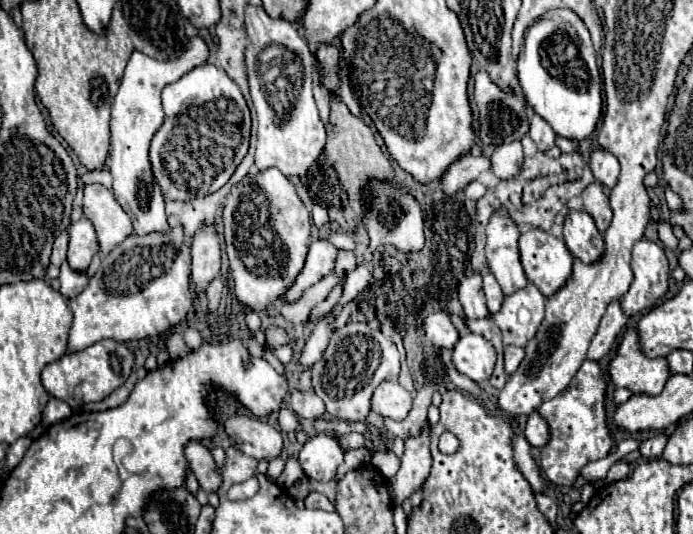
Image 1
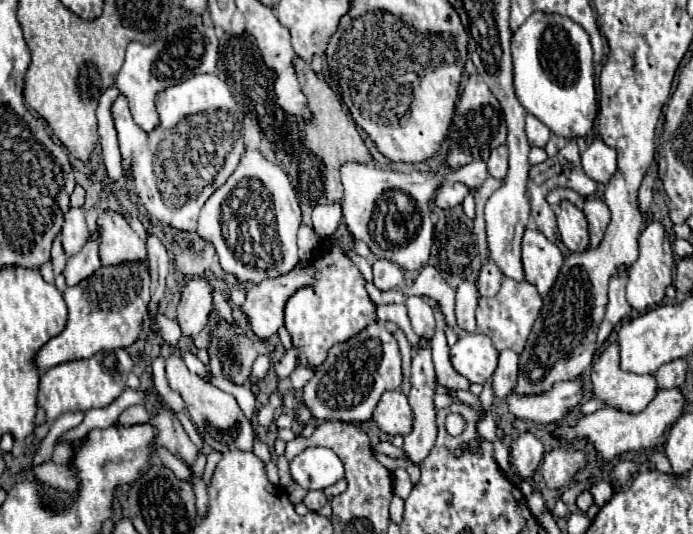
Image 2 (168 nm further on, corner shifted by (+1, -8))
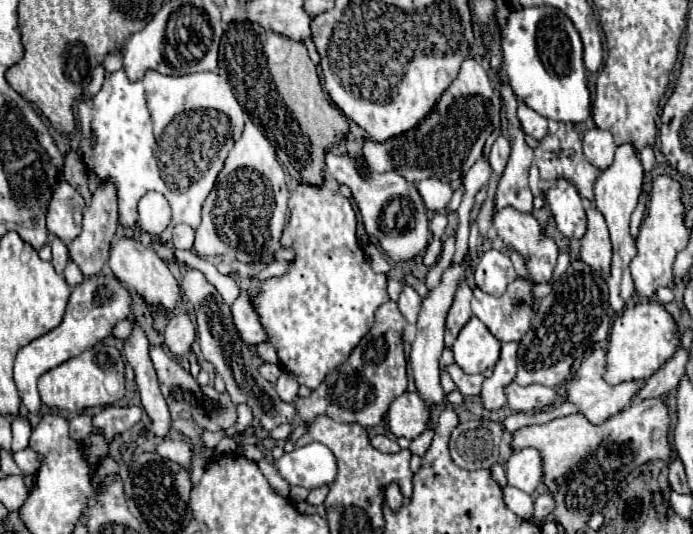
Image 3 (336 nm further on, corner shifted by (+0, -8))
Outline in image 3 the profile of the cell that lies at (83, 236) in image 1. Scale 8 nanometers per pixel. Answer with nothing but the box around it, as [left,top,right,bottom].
[46,179,84,245]

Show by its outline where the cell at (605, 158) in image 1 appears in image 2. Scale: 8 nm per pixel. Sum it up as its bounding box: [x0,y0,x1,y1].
[581,139,617,185]

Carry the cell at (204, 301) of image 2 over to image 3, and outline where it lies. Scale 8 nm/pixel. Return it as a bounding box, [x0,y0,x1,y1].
[164,311,196,357]

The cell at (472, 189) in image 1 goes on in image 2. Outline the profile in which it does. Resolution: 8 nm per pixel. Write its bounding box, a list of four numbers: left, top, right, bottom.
[435,183,469,209]

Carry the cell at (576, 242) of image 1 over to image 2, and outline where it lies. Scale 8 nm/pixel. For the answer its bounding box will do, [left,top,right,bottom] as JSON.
[557,201,589,253]

